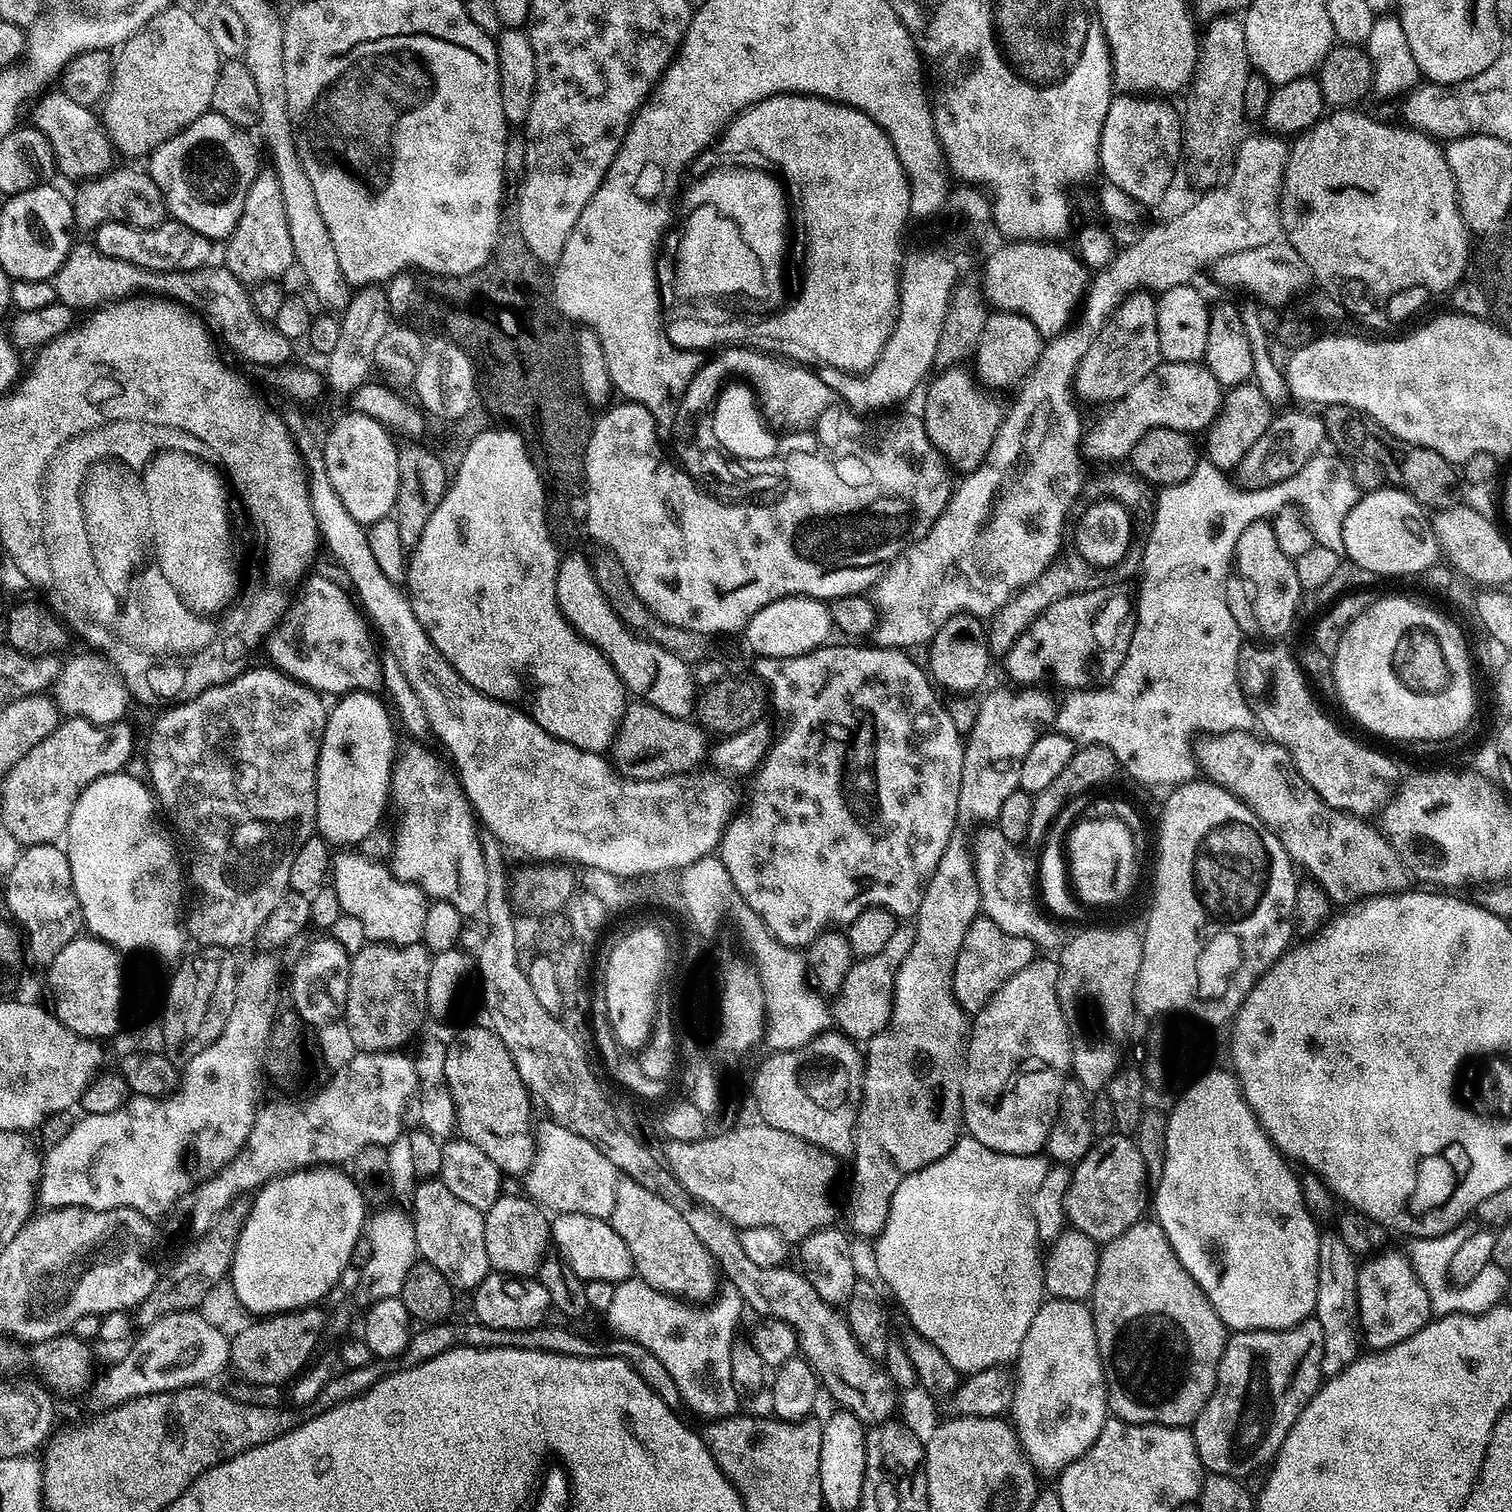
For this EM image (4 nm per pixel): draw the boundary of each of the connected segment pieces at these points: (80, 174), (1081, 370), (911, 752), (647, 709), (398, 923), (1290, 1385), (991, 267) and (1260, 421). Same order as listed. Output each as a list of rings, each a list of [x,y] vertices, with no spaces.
[[[53,91],[52,100],[40,100],[36,104],[34,126],[50,142],[52,156],[56,159],[55,171],[69,176],[75,182],[87,182],[105,176],[114,167],[112,140],[104,128],[103,119],[95,116],[92,108],[78,102],[70,102],[62,91]]]
[[[1148,290],[1130,292],[1120,301],[1090,350],[1086,350],[1086,354],[1080,359],[1074,381],[1077,397],[1118,401],[1161,363],[1156,302],[1157,297]]]
[[[828,642],[813,652],[796,657],[755,657],[755,675],[766,689],[767,695],[772,695],[772,708],[780,712],[780,720],[784,725],[777,736],[775,733],[768,745],[768,752],[760,761],[760,767],[751,777],[752,789],[748,792],[748,805],[745,806],[744,813],[741,816],[740,813],[733,815],[725,824],[718,845],[720,861],[730,874],[735,895],[744,899],[743,903],[751,912],[760,915],[774,939],[797,950],[807,949],[831,929],[828,928],[831,924],[852,924],[868,908],[884,908],[897,918],[915,917],[916,911],[922,906],[926,886],[938,866],[938,858],[942,858],[946,842],[950,842],[952,833],[958,828],[958,786],[962,786],[962,758],[966,740],[954,726],[947,707],[941,704],[940,708],[940,700],[936,697],[937,689],[927,671],[919,663],[912,668],[917,661],[913,660],[908,664],[912,656],[902,648],[860,652],[863,643],[834,643]]]
[[[632,702],[629,703],[627,707],[625,707],[622,718],[620,719],[620,724],[618,727],[616,727],[616,736],[614,739],[612,739],[612,743],[610,745],[610,753],[612,752],[612,756],[610,755],[610,763],[612,767],[616,769],[617,773],[619,773],[619,775],[630,778],[631,780],[661,780],[667,776],[688,774],[691,773],[691,768],[699,762],[700,755],[702,755],[703,752],[705,755],[706,744],[704,748],[704,739],[706,739],[706,733],[704,729],[701,728],[699,724],[693,722],[691,719],[671,716],[670,714],[662,714],[662,710],[658,710],[654,706],[650,706],[649,704],[643,702]]]
[[[340,850],[332,857],[330,887],[338,894],[344,915],[358,918],[366,930],[369,941],[378,944],[418,944],[423,941],[429,897],[417,884],[399,880],[385,861],[372,860],[359,850]]]
[[[1314,1318],[1303,1320],[1292,1328],[1278,1330],[1258,1330],[1257,1332],[1232,1332],[1228,1344],[1220,1359],[1216,1371],[1216,1385],[1190,1431],[1198,1458],[1205,1469],[1213,1476],[1235,1476],[1243,1478],[1256,1468],[1271,1465],[1275,1460],[1282,1442],[1286,1442],[1286,1434],[1290,1426],[1302,1414],[1302,1410],[1314,1398],[1320,1389],[1322,1377],[1322,1326]]]
[[[1044,240],[1004,242],[994,248],[987,255],[988,262],[984,266],[984,276],[982,275],[984,294],[991,307],[1002,312],[1016,312],[1018,315],[1024,315],[1037,327],[1038,333],[1043,338],[1059,336],[1077,315],[1090,285],[1089,269],[1085,267],[1077,253],[1071,247],[1068,248],[1063,248],[1060,242]]]
[[[1254,382],[1239,384],[1234,388],[1227,389],[1223,393],[1220,413],[1216,416],[1215,423],[1207,429],[1202,440],[1202,452],[1206,455],[1207,463],[1212,464],[1225,474],[1231,473],[1240,467],[1242,461],[1250,454],[1254,442],[1266,434],[1274,415],[1274,405],[1266,402],[1262,390]]]

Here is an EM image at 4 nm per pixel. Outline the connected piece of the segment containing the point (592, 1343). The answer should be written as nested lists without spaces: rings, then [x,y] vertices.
[[[445,1322],[443,1324],[425,1324],[417,1327],[412,1333],[410,1342],[406,1350],[398,1357],[400,1368],[413,1368],[422,1362],[430,1362],[430,1358],[438,1358],[438,1354],[446,1354],[453,1351],[457,1346],[464,1350],[538,1350],[539,1352],[553,1352],[562,1354],[569,1360],[591,1360],[593,1358],[611,1358],[621,1360],[658,1398],[662,1401],[669,1413],[680,1414],[685,1411],[686,1405],[682,1398],[682,1390],[678,1390],[678,1385],[674,1383],[674,1377],[670,1375],[670,1370],[662,1366],[662,1362],[646,1346],[638,1346],[638,1342],[625,1340],[623,1338],[611,1338],[605,1344],[599,1344],[596,1340],[591,1340],[588,1336],[583,1336],[580,1332],[575,1332],[575,1327],[555,1329],[546,1323],[538,1325],[536,1328],[526,1330],[498,1330],[479,1322],[472,1324],[456,1324]]]

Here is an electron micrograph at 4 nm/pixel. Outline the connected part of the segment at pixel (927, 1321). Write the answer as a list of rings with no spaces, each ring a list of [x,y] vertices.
[[[961,1138],[956,1145],[938,1162],[934,1162],[925,1168],[919,1168],[917,1172],[911,1172],[909,1176],[894,1190],[894,1198],[890,1202],[890,1214],[886,1218],[886,1226],[880,1235],[875,1237],[876,1244],[876,1272],[888,1283],[890,1291],[896,1295],[902,1311],[908,1315],[908,1320],[913,1324],[915,1335],[924,1336],[954,1366],[961,1374],[981,1372],[987,1368],[1008,1366],[1016,1360],[1022,1347],[1022,1340],[1026,1336],[1034,1316],[1038,1314],[1040,1305],[1046,1300],[1044,1291],[1044,1269],[1042,1267],[1042,1254],[1036,1239],[1036,1227],[1032,1217],[1032,1195],[1038,1190],[1038,1182],[1046,1178],[1050,1160],[1047,1155],[1019,1156],[1018,1154],[1002,1154],[982,1146],[982,1142],[971,1138]]]

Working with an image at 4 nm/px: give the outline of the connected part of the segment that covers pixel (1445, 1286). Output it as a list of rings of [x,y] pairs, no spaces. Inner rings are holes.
[[[1462,1223],[1454,1230],[1435,1238],[1413,1239],[1411,1241],[1412,1246],[1406,1250],[1406,1255],[1414,1266],[1414,1272],[1418,1274],[1422,1286],[1426,1286],[1426,1294],[1430,1298],[1430,1306],[1437,1317],[1459,1316],[1461,1314],[1477,1316],[1480,1312],[1490,1310],[1492,1308],[1490,1302],[1496,1300],[1498,1286],[1505,1278],[1505,1276],[1499,1276],[1496,1273],[1496,1266],[1495,1268],[1488,1266],[1488,1273],[1481,1274],[1478,1283],[1464,1282],[1470,1288],[1468,1292],[1457,1291],[1460,1284],[1454,1282],[1453,1276],[1449,1273],[1450,1264],[1454,1258],[1454,1250],[1458,1250],[1458,1246],[1462,1246],[1462,1242],[1466,1242],[1469,1231],[1469,1225]]]

